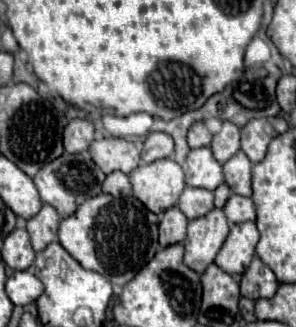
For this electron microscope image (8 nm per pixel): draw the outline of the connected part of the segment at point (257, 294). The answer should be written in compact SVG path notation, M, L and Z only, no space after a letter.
M258 257L252 259L250 267L244 271L240 279L240 293L248 299L260 299L260 297L272 297L276 293L278 281L270 267L266 267Z

